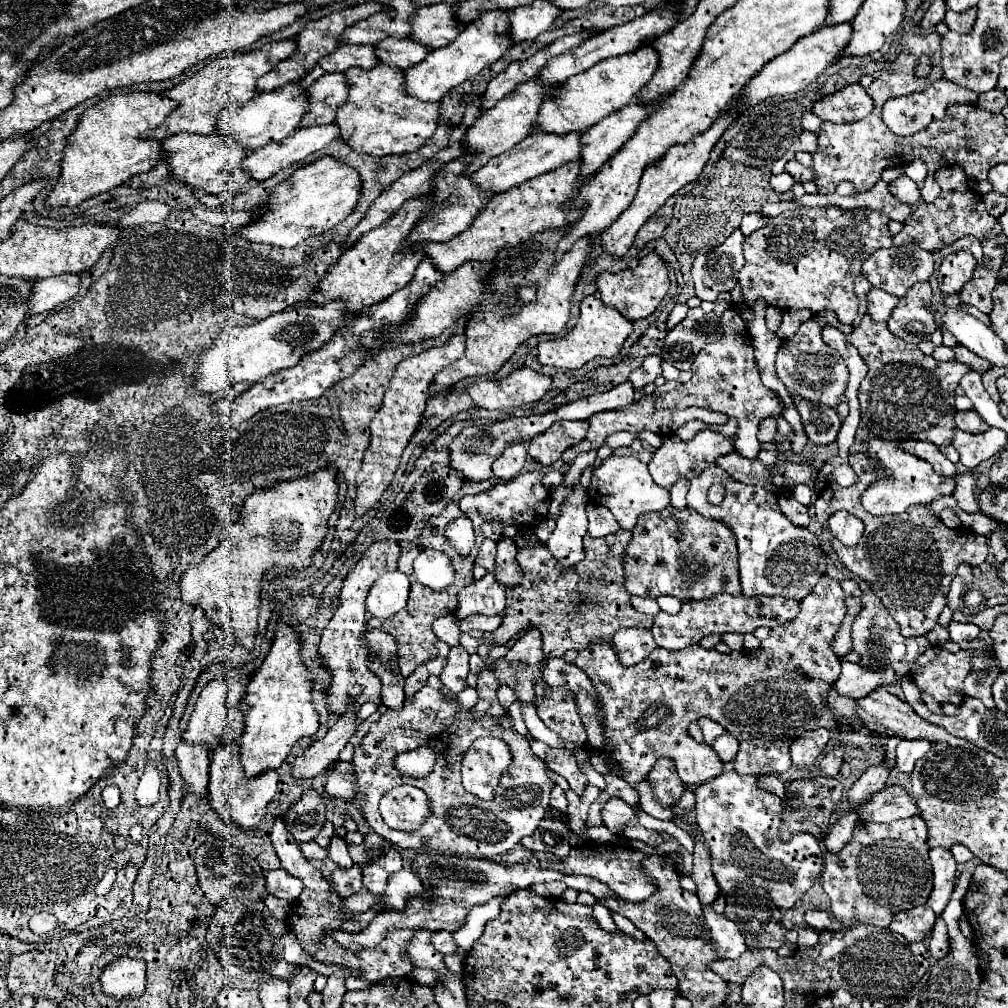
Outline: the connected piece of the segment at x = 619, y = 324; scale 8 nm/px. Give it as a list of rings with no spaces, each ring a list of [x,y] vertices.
[[[586,296],[582,300],[582,322],[576,324],[566,336],[538,342],[538,362],[558,368],[580,368],[596,356],[614,358],[622,350],[622,344],[630,334],[632,322],[628,318],[624,318],[614,308],[604,306],[604,302],[598,296]]]

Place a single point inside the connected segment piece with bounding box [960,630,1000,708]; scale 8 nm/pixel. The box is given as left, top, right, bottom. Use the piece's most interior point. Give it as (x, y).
(985, 670)

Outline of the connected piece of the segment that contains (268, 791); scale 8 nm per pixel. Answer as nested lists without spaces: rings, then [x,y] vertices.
[[[238,742],[232,744],[220,744],[212,756],[210,756],[210,784],[208,784],[208,796],[212,808],[226,820],[234,820],[242,830],[250,830],[260,824],[260,820],[266,814],[266,806],[276,794],[278,784],[278,772],[268,770],[268,774],[258,774],[258,778],[248,778],[244,774],[244,768],[240,766],[240,746]]]

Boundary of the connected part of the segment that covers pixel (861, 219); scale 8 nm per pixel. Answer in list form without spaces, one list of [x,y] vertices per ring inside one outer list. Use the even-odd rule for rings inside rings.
[[[798,206],[794,210],[786,210],[770,222],[752,232],[744,242],[744,258],[746,264],[738,272],[738,282],[742,286],[742,296],[748,306],[752,306],[758,298],[764,298],[768,304],[786,308],[808,308],[812,312],[830,308],[836,312],[842,324],[852,324],[858,314],[858,296],[854,292],[854,280],[862,272],[862,262],[874,254],[874,250],[890,248],[892,236],[888,232],[888,218],[876,210],[856,210],[844,212],[840,208],[806,208]]]

